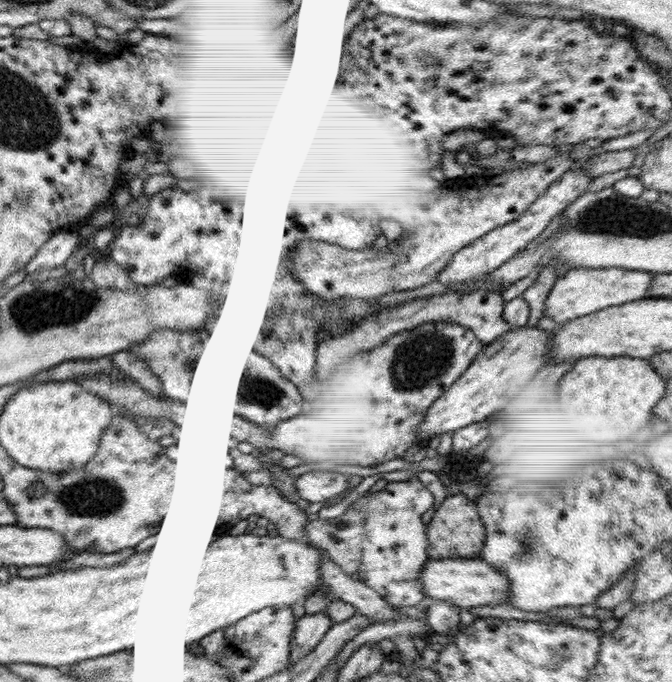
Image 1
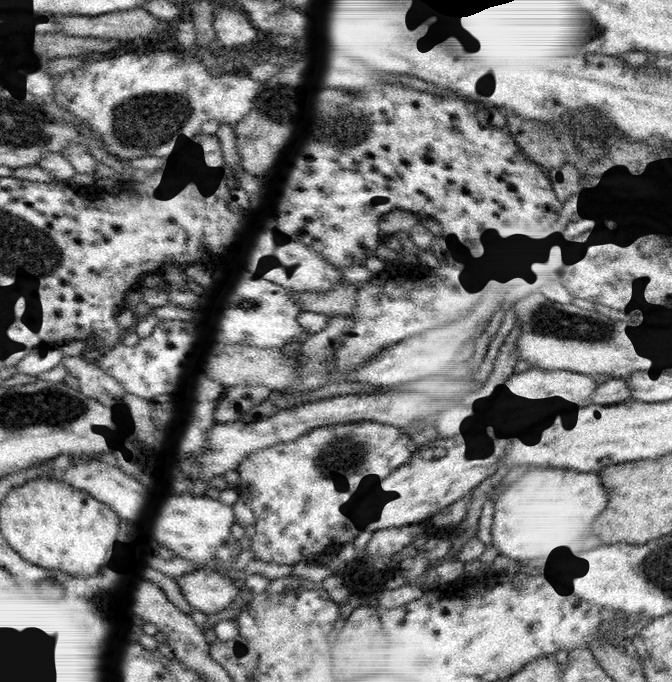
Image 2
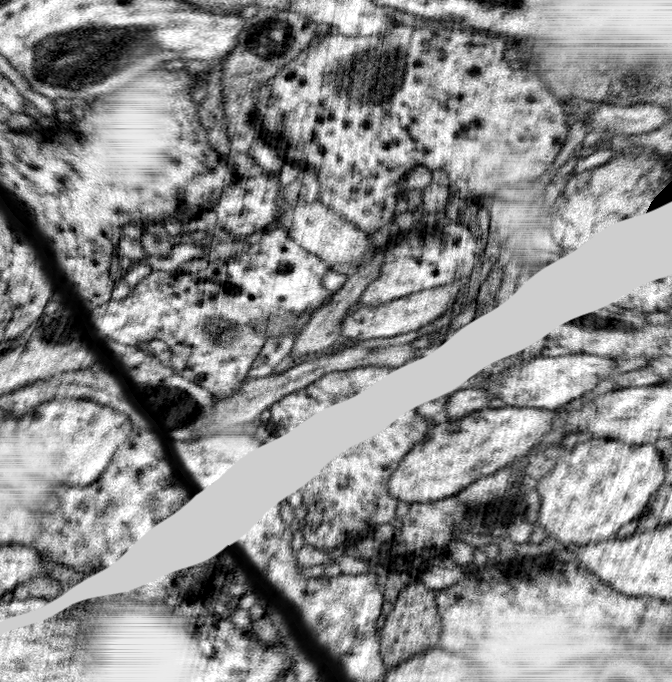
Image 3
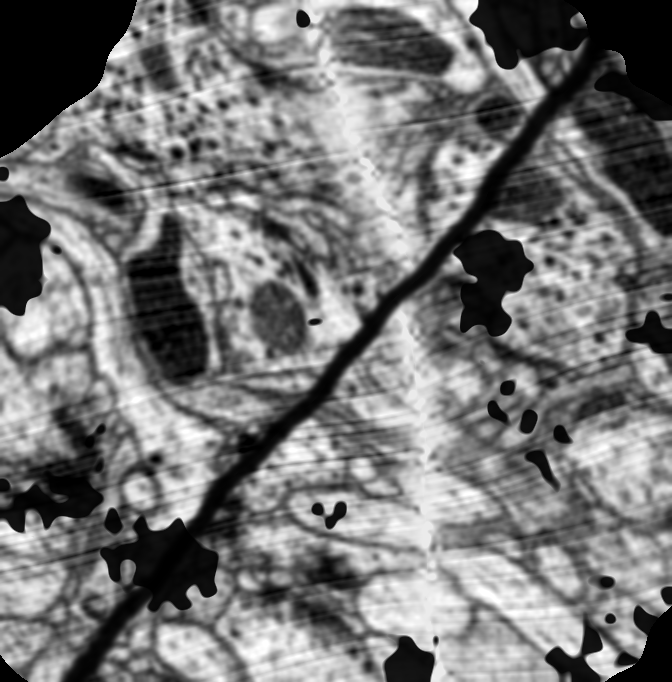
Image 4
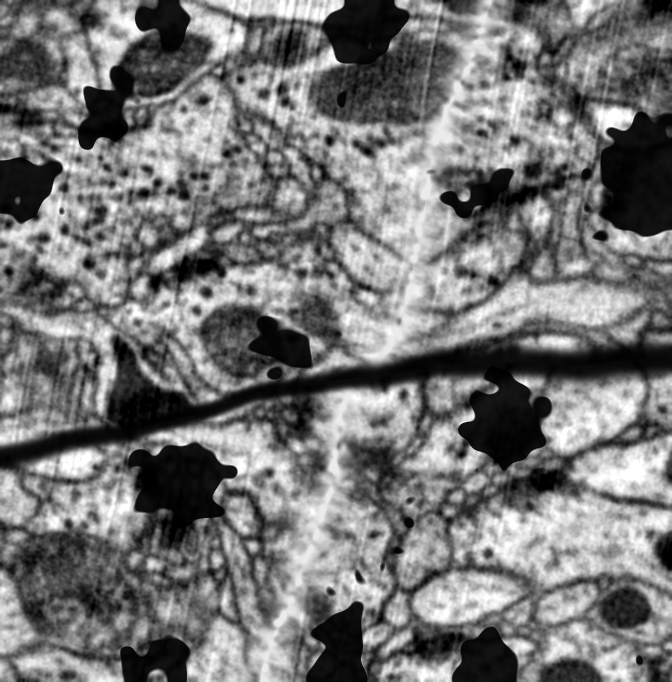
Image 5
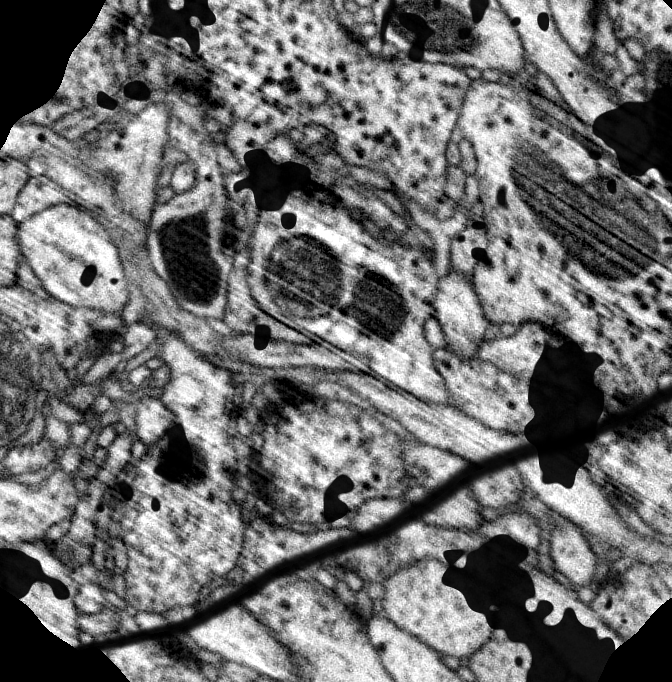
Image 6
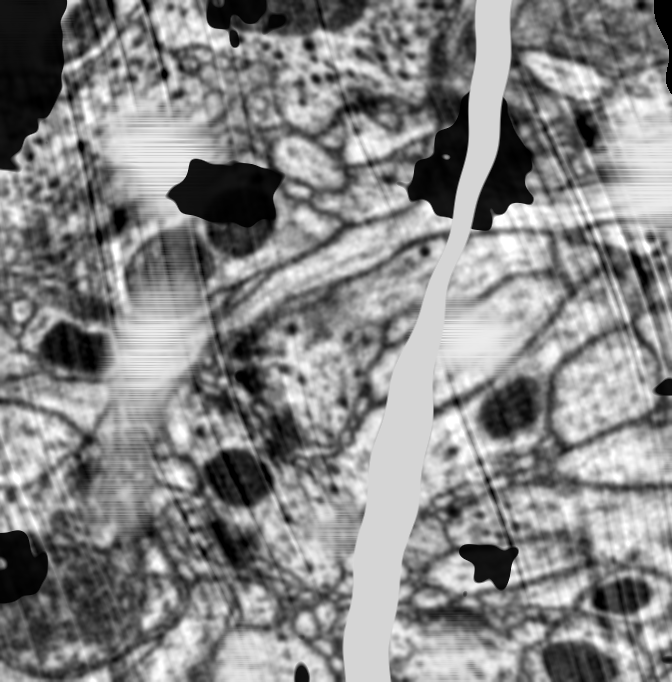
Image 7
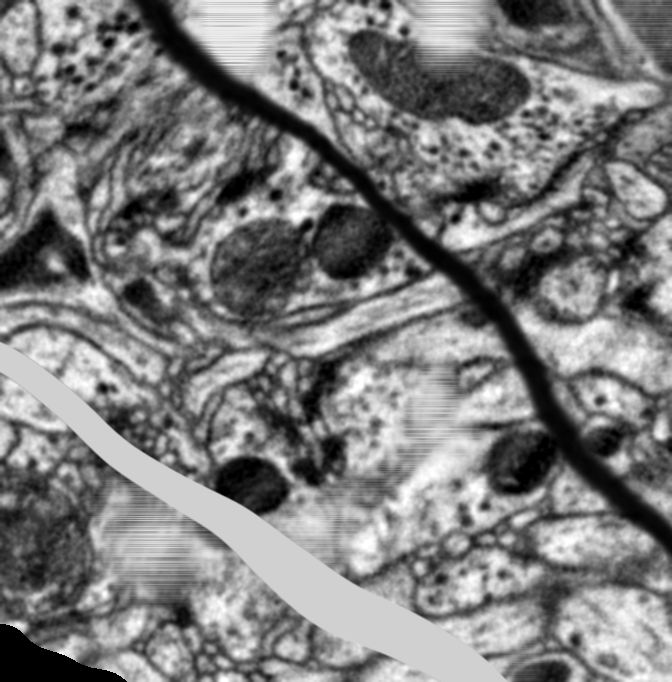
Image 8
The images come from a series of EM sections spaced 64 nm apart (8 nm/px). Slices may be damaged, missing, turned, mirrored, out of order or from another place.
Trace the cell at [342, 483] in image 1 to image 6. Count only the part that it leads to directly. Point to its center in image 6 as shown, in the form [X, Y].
[152, 419]

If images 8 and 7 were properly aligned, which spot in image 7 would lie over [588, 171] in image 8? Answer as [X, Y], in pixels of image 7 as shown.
[457, 60]

